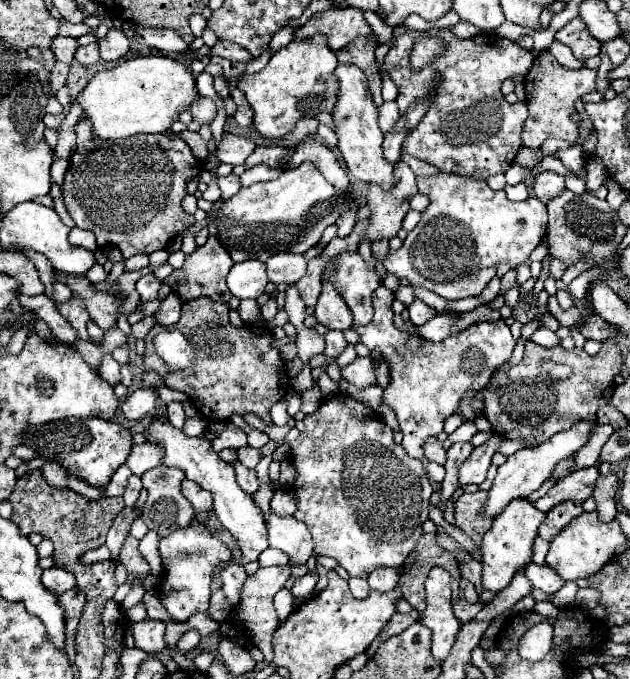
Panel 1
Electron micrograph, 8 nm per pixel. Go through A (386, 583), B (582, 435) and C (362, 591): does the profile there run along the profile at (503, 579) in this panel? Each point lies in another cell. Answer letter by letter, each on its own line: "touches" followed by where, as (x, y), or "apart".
A: apart
B: touches (508, 503)
C: apart

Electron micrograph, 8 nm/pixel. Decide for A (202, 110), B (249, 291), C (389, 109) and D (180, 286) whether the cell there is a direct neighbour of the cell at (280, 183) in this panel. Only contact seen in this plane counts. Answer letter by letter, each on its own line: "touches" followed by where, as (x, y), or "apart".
A: apart
B: touches (250, 259)
C: apart
D: touches (223, 246)

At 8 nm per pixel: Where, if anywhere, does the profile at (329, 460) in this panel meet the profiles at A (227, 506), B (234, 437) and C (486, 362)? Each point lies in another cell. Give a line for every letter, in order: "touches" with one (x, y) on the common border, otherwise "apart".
A: apart
B: apart
C: touches (407, 453)

